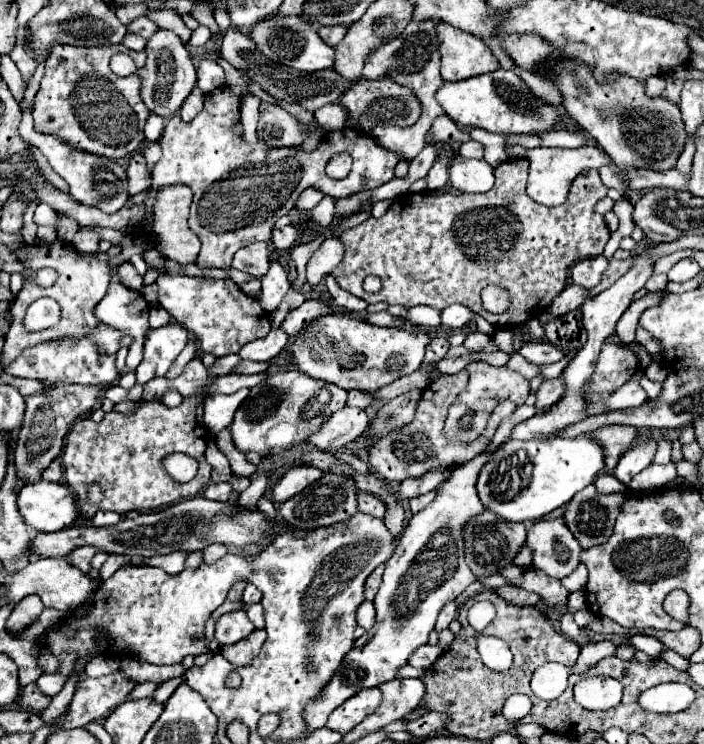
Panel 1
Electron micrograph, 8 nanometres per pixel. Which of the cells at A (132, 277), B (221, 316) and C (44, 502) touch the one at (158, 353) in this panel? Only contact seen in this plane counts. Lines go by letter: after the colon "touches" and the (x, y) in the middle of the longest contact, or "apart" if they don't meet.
A: apart
B: touches (182, 327)
C: apart

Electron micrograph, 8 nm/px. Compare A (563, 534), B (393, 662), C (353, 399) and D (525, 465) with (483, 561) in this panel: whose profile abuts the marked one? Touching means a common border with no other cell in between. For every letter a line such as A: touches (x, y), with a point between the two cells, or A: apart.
A: touches (526, 536)
B: touches (464, 544)
C: apart
D: touches (506, 520)

